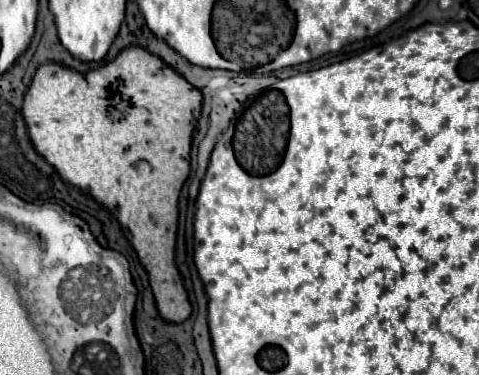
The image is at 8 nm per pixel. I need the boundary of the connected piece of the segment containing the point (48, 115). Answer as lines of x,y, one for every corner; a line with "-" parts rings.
127,47
115,61
89,71
87,77
57,63
41,65
25,93
21,111
35,151
55,167
61,179
85,191
103,207
119,211
121,223
133,235
131,243
137,257
149,273
159,315
169,323
183,323
191,315
191,303
175,267
177,199
189,177
191,135
201,115
201,91
143,47

